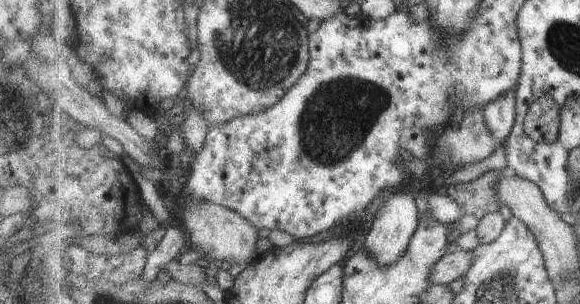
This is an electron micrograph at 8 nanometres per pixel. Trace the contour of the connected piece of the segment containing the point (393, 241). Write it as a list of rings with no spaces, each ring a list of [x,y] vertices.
[[[399,190],[389,196],[385,204],[378,210],[372,229],[364,241],[364,246],[371,252],[371,256],[379,258],[379,264],[393,266],[397,264],[409,250],[413,237],[419,226],[419,208],[417,208],[417,194]]]

